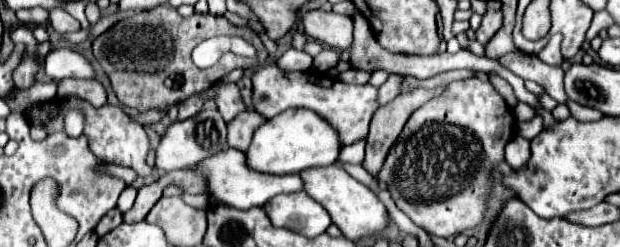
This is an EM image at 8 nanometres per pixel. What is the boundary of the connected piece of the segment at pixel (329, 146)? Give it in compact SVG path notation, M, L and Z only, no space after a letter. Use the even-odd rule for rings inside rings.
M288 109L274 119L266 121L252 139L250 149L246 151L246 163L252 169L262 173L300 173L310 167L332 165L340 155L342 143L338 131L330 127L318 113L310 109Z

